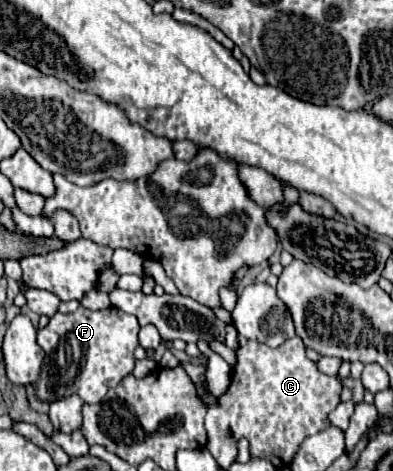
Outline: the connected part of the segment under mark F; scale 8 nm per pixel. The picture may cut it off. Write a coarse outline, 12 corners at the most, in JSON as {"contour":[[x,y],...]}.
{"contour":[[118,307],[38,331],[44,403],[98,403],[134,369],[140,325]]}

